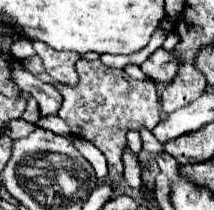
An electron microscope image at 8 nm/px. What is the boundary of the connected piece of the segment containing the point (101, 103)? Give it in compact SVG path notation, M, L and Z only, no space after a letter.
M38 56L26 58L24 66L28 72L38 76L42 82L52 84L62 94L64 100L62 108L58 110L58 116L72 128L74 136L92 142L106 156L110 180L114 182L122 180L122 152L126 148L126 132L130 128L138 130L142 126L152 130L162 120L154 82L152 80L140 82L134 78L123 77L122 69L106 67L100 60L80 60L76 63L75 68L80 76L76 86L58 84L54 78L50 78Z

